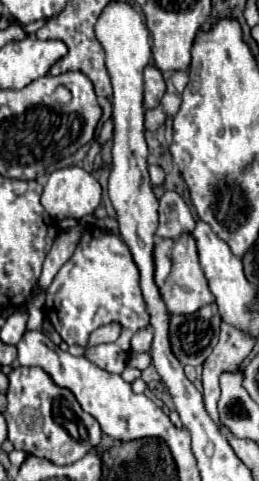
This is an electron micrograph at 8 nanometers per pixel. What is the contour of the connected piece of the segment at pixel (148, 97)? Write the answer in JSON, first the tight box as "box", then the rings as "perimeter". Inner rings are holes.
{"box":[143,66,165,108],"perimeter":[[[155,66],[145,68],[145,98],[143,106],[145,108],[157,108],[161,98],[165,94],[165,82],[161,76],[161,70]]]}

